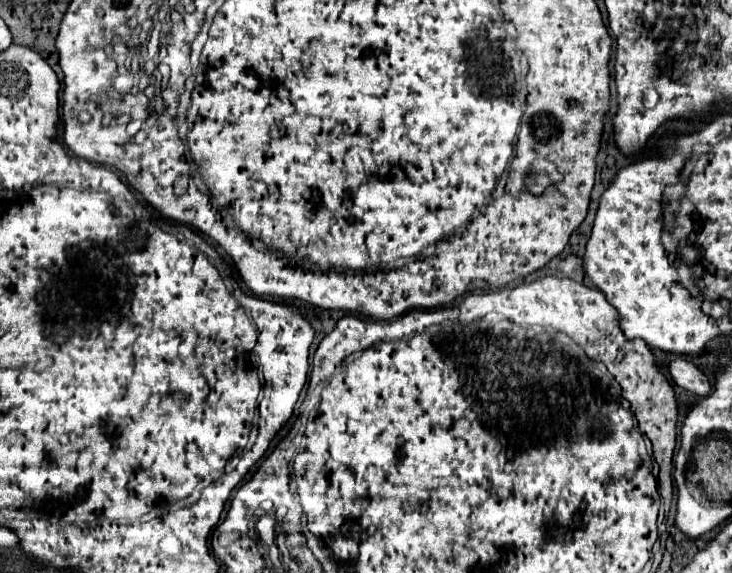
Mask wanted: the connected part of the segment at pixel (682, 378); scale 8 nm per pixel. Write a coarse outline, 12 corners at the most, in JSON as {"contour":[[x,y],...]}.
{"contour":[[685,357],[667,365],[675,385],[707,397],[709,379]]}

